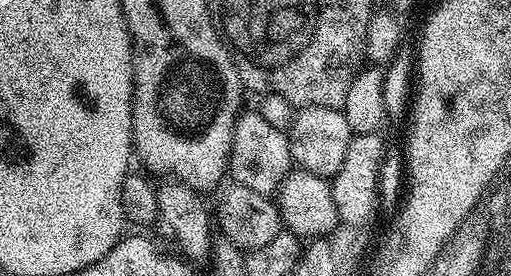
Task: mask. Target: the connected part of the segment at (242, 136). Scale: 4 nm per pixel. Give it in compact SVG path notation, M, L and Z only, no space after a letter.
M259 110L241 111L234 126L234 142L228 155L228 172L237 185L254 190L258 194L271 197L280 187L281 181L293 171L294 161L288 133L283 128L270 126L266 118L262 118Z

